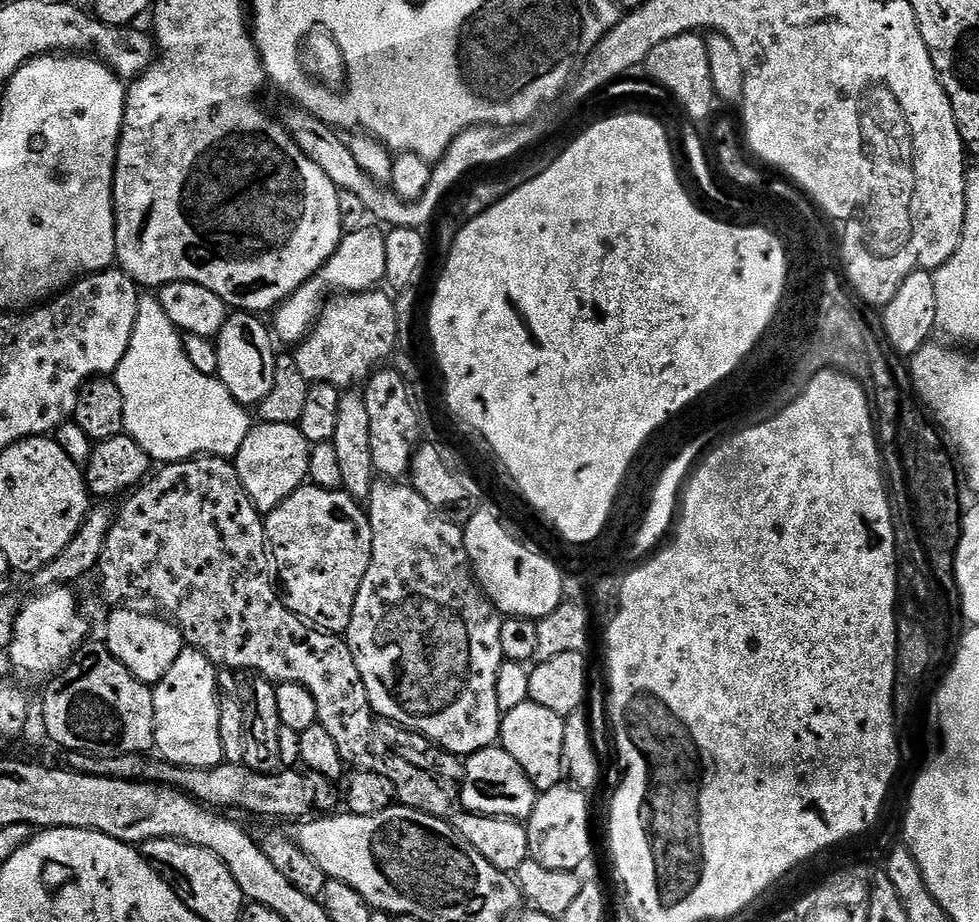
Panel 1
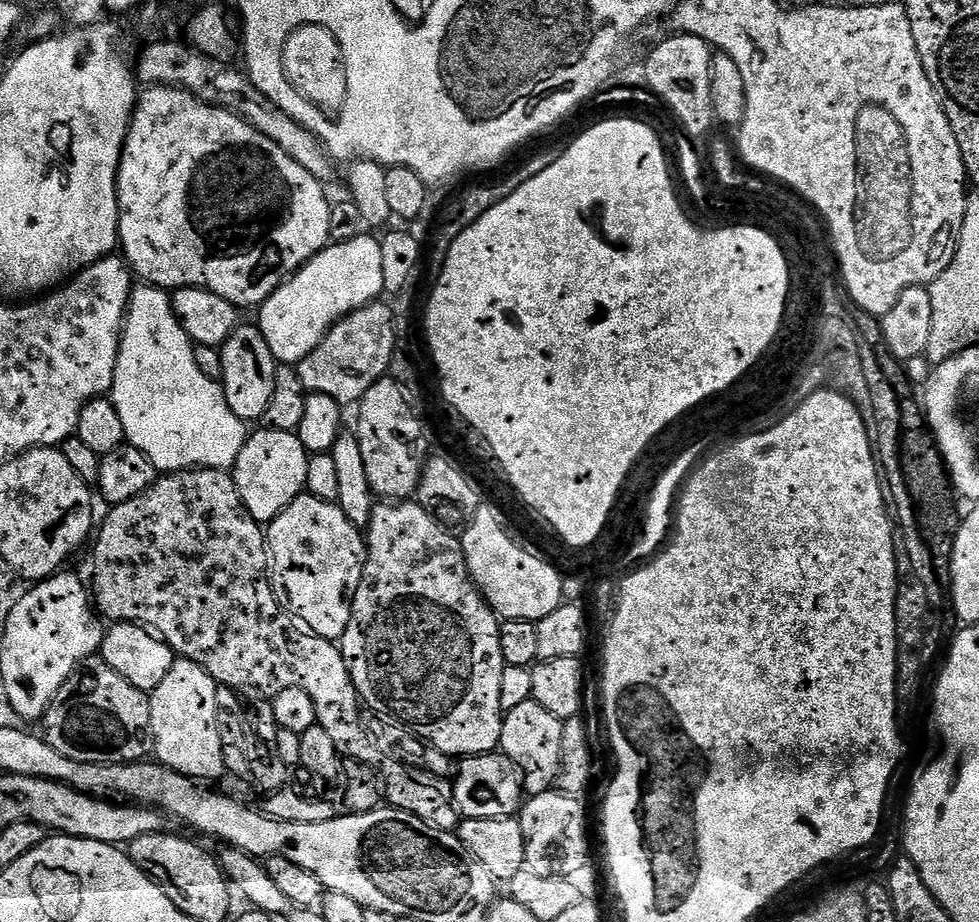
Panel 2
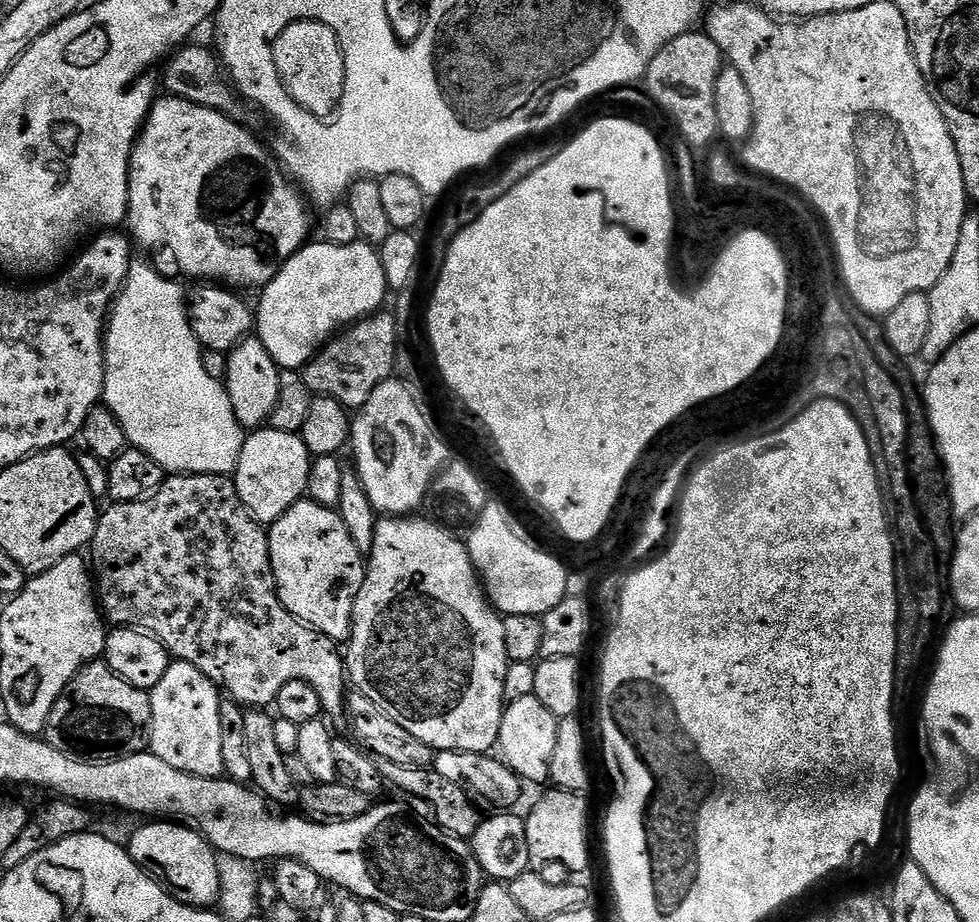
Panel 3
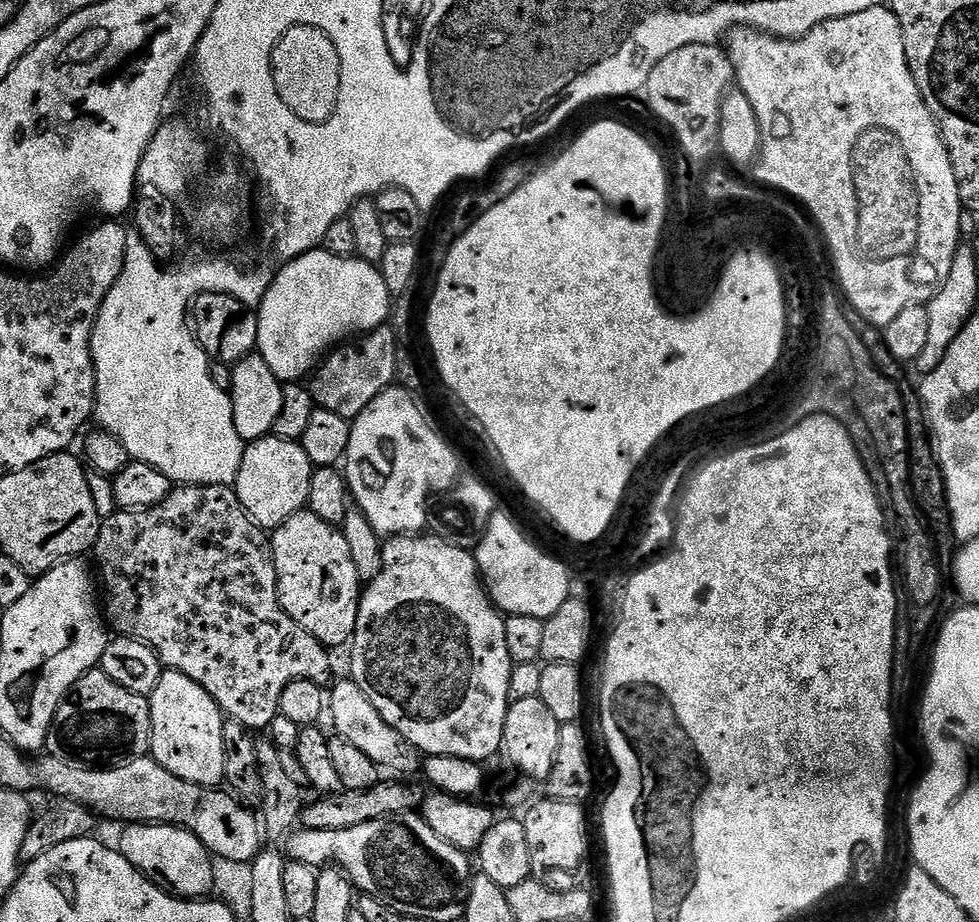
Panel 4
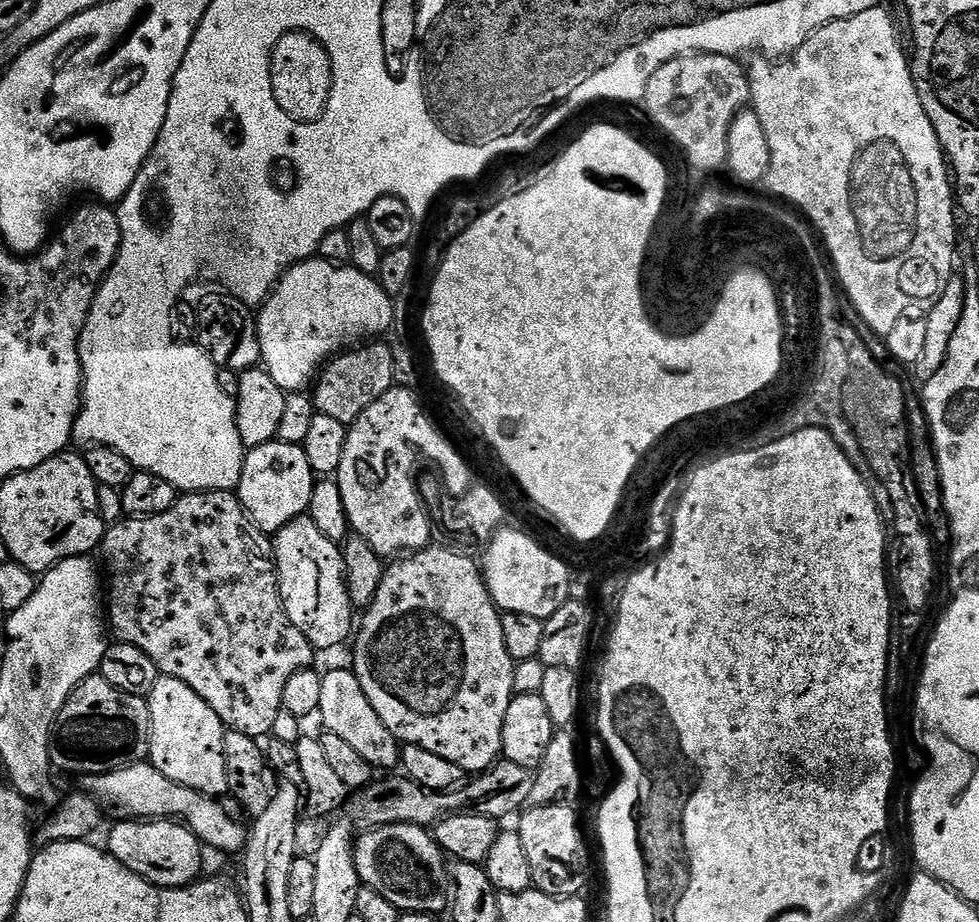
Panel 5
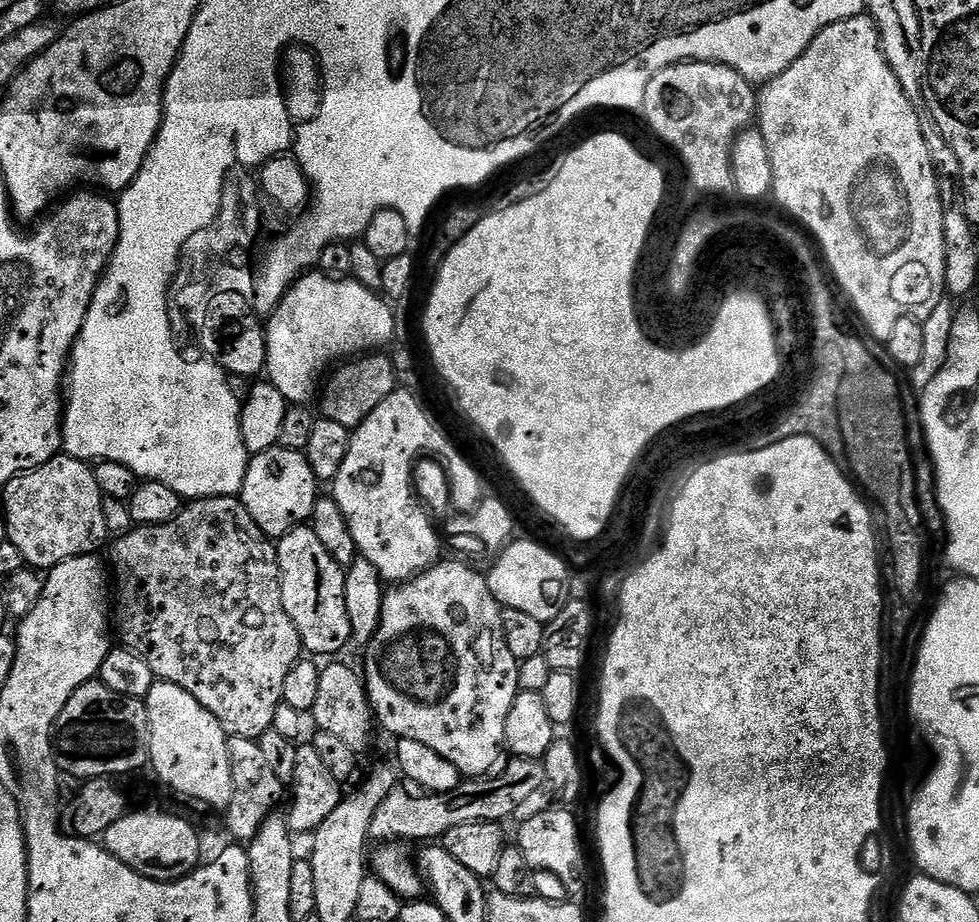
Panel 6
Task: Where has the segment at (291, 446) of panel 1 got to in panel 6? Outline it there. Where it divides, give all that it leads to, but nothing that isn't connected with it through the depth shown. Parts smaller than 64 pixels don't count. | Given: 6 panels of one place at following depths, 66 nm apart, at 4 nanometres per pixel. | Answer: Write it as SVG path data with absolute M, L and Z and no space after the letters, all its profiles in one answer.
M274 447L255 453L249 459L244 485L239 499L246 506L250 518L269 538L279 538L292 528L311 521L314 502L318 499L318 481L303 451L295 448Z

